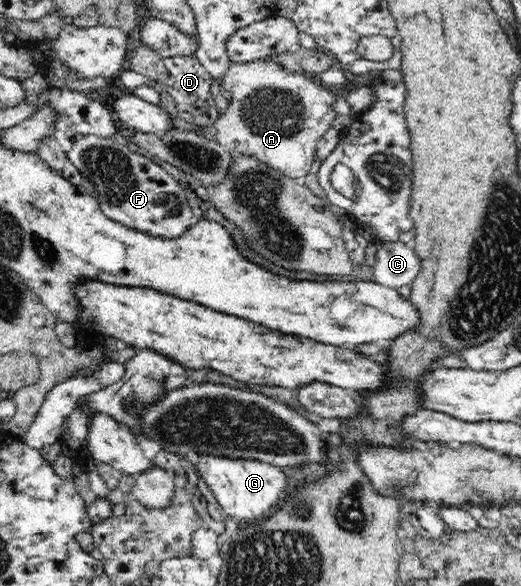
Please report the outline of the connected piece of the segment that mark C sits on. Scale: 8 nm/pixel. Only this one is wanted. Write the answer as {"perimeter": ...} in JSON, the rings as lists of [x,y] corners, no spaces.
{"perimeter":[[[401,241],[378,246],[376,260],[372,280],[393,289],[412,285],[422,271],[422,258],[416,248]]]}

